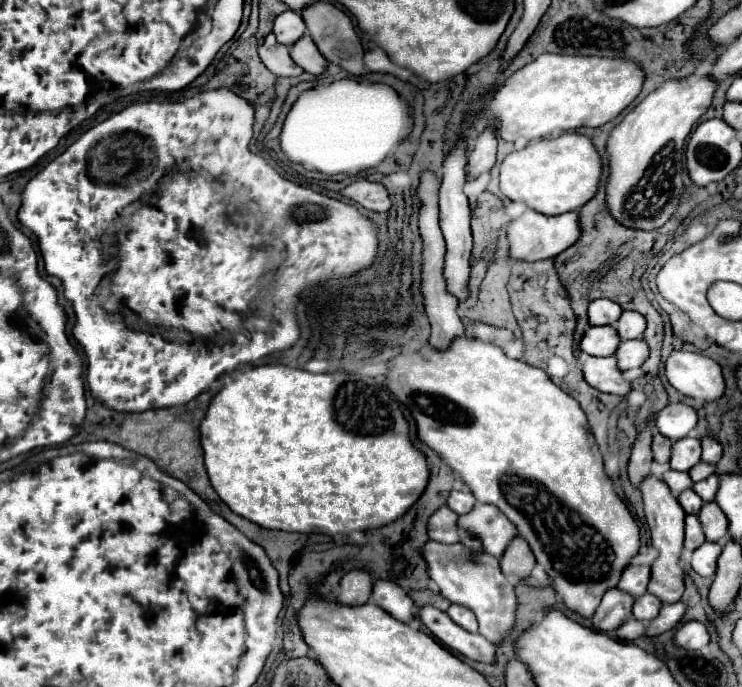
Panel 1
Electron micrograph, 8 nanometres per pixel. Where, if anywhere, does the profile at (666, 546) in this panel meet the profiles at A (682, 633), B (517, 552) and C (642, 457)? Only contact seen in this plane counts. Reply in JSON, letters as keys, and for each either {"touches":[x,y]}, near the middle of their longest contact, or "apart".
{"A":"apart","B":"apart","C":{"touches":[644,479]}}

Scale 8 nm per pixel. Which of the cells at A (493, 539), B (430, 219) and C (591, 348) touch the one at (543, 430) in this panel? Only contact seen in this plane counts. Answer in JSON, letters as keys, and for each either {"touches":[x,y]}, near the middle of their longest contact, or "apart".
{"A":{"touches":[501,513]},"B":{"touches":[447,344]},"C":"apart"}

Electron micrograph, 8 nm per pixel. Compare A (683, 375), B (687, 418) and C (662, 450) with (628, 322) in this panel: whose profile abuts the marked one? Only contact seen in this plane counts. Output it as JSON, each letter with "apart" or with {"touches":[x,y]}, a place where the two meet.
{"A":"apart","B":"apart","C":"apart"}

